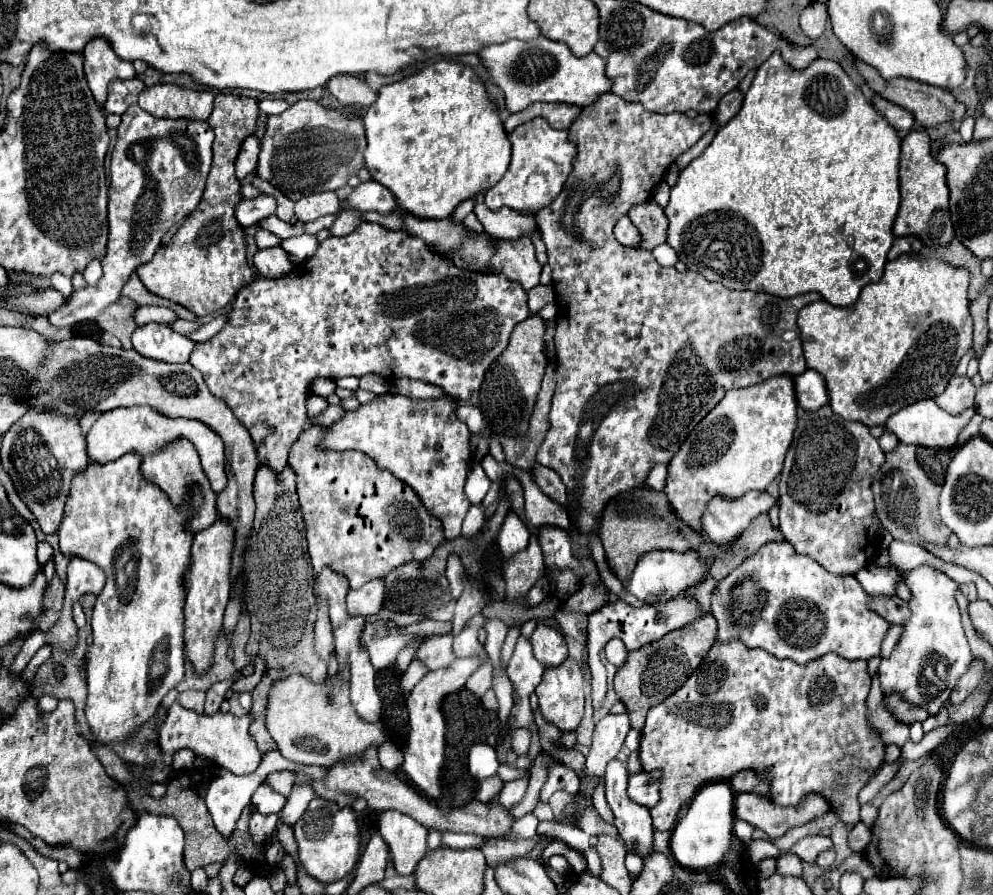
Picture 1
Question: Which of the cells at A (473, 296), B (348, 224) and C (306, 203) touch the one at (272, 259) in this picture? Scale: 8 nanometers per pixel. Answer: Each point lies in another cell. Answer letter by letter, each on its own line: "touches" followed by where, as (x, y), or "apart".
A: touches (278, 275)
B: apart
C: apart

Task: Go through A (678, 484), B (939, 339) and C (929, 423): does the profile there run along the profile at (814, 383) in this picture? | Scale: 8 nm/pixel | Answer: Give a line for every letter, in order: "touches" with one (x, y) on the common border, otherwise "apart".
A: touches (793, 392)
B: touches (824, 382)
C: apart

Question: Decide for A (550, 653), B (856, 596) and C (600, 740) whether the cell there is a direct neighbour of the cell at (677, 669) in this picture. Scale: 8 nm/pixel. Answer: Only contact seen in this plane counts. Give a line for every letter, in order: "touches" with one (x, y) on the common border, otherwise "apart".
A: apart
B: touches (716, 624)
C: touches (629, 719)

